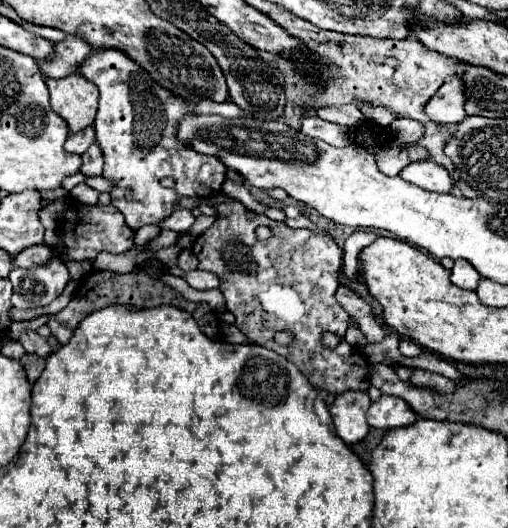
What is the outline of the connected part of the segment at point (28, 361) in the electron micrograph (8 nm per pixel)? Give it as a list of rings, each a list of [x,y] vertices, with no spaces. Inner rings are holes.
[[[26,354],[20,362],[22,362],[22,366],[24,366],[24,370],[26,370],[26,374],[28,374],[28,380],[30,380],[30,382],[34,382],[34,380],[42,374],[44,364],[46,364],[46,360],[44,360],[44,358],[34,356],[34,354]]]

